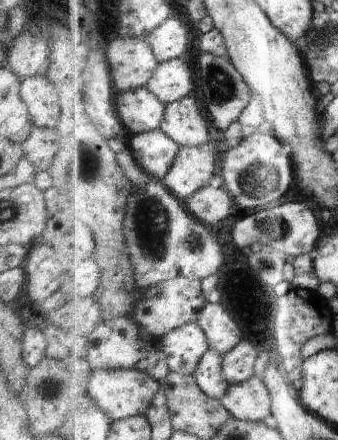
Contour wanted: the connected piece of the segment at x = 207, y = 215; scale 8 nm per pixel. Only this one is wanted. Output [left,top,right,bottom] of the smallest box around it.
[188,187,234,225]

